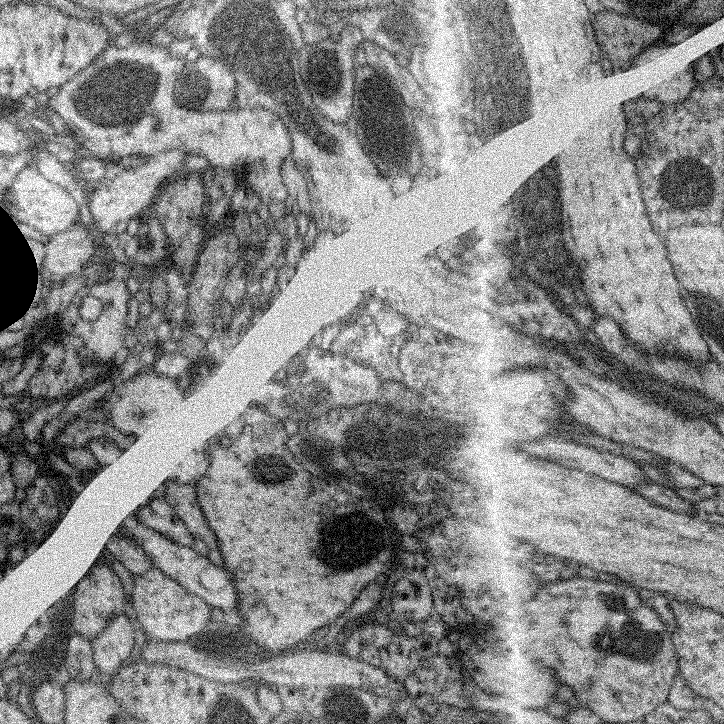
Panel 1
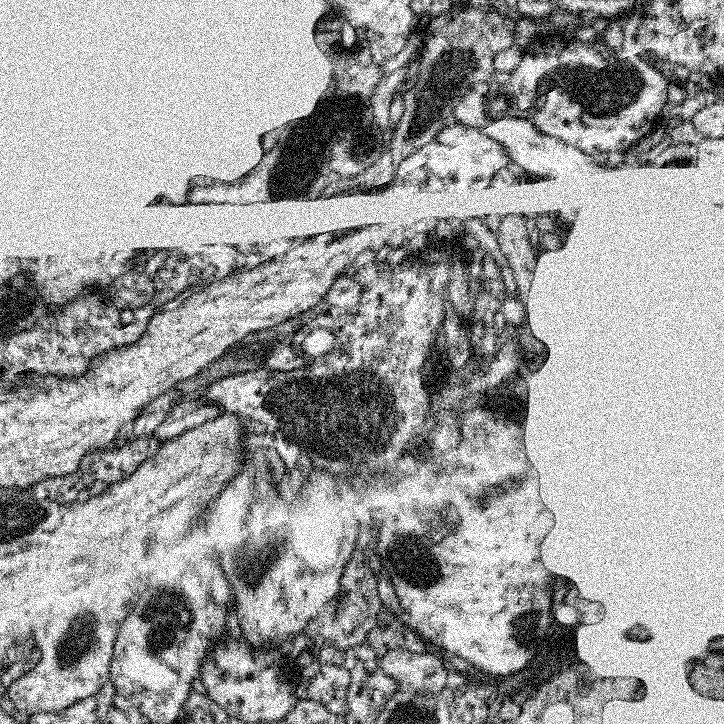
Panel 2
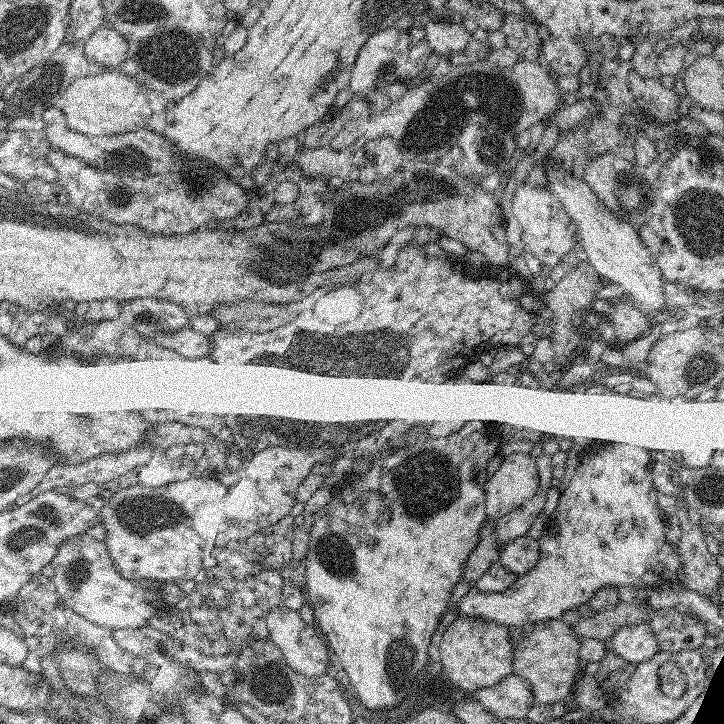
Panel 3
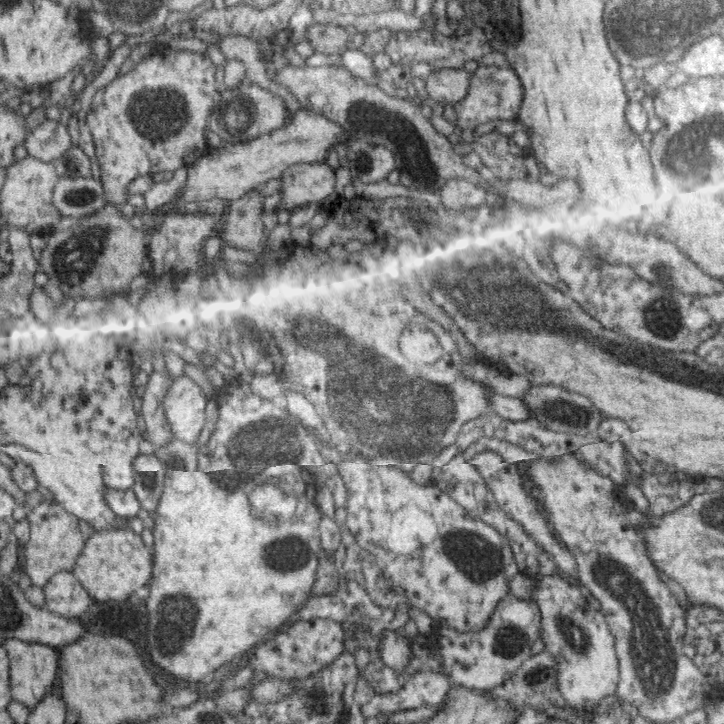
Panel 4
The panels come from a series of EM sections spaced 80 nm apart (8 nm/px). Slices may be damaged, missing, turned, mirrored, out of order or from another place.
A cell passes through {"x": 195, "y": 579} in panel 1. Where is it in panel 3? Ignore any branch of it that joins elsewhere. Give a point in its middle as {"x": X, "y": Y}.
{"x": 609, "y": 526}

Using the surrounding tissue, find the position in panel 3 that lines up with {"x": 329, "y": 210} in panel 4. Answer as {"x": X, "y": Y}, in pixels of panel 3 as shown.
{"x": 505, "y": 227}

